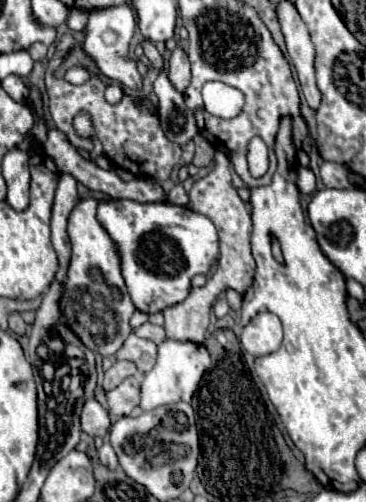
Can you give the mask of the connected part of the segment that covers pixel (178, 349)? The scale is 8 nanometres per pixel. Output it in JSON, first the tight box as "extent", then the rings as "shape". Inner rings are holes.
{"extent":[141,338,211,410],"shape":[[[167,338],[163,344],[159,344],[159,356],[155,366],[143,374],[141,382],[141,408],[143,410],[153,410],[163,404],[173,404],[179,400],[191,402],[205,370],[211,364],[211,356],[203,344],[195,342],[179,342]]]}

